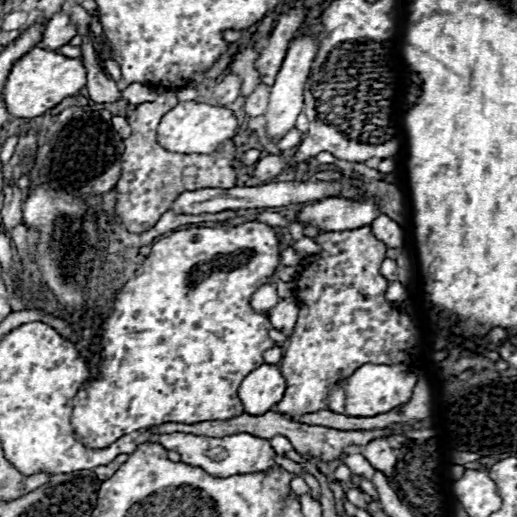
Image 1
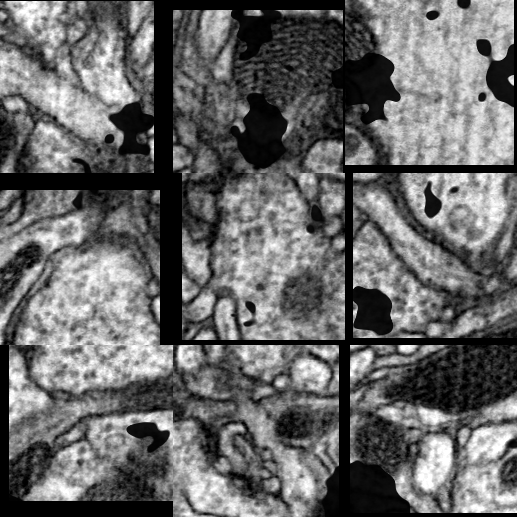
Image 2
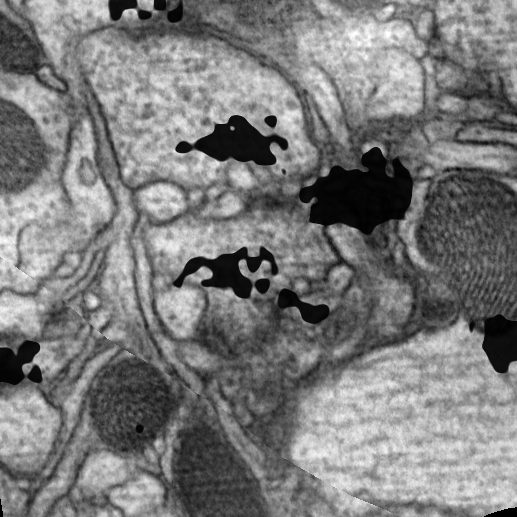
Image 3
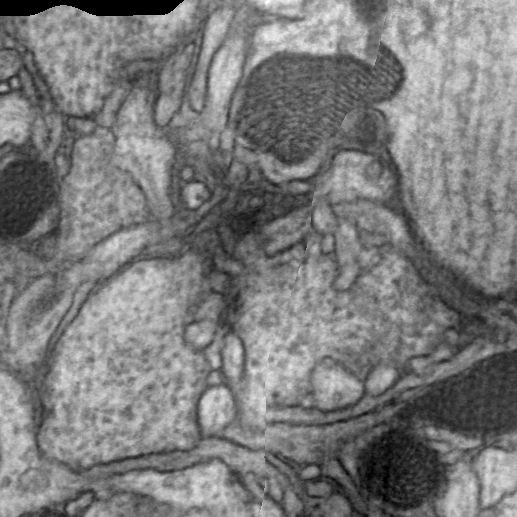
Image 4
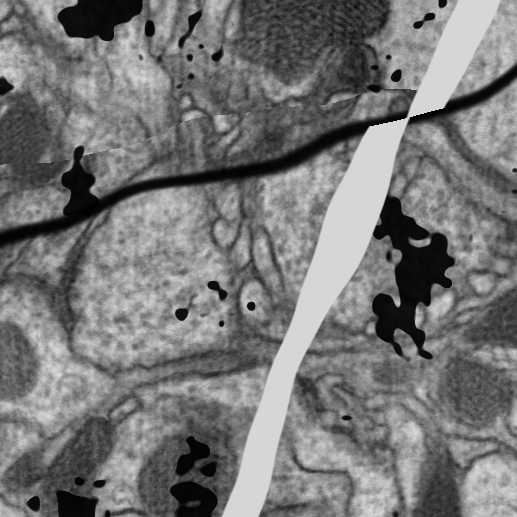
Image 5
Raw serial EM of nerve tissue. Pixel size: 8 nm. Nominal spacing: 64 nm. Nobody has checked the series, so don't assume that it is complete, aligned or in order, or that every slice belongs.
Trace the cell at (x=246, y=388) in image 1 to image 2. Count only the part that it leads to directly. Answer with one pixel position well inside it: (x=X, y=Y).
(x=190, y=356)

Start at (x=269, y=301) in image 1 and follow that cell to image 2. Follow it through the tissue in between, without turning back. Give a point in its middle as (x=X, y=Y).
(x=187, y=290)

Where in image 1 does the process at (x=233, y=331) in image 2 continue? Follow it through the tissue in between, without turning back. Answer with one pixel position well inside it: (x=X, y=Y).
(x=284, y=315)

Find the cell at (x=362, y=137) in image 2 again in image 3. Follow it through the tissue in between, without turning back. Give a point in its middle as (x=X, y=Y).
(x=392, y=300)

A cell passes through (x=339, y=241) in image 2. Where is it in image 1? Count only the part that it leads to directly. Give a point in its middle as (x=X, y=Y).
(x=397, y=294)

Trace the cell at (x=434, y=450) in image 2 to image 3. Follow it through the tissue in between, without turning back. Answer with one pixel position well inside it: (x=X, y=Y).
(x=101, y=470)

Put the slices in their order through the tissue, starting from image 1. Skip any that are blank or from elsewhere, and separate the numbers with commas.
1, 3, 4, 5, 2

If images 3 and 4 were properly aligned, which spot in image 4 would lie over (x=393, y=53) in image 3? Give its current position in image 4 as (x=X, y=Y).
(x=104, y=162)

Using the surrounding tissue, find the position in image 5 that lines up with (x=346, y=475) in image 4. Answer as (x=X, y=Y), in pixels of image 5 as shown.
(x=416, y=400)

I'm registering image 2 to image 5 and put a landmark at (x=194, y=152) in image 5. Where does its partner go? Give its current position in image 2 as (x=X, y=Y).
(x=133, y=195)

